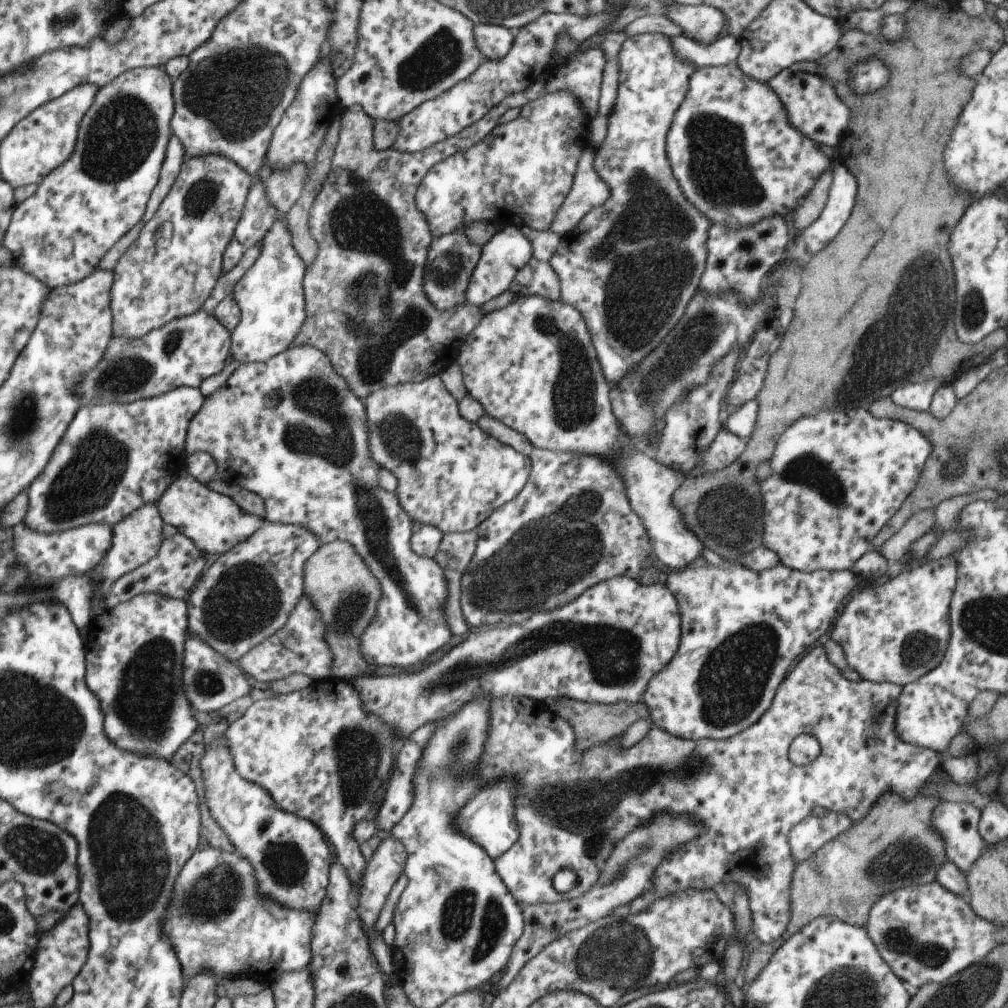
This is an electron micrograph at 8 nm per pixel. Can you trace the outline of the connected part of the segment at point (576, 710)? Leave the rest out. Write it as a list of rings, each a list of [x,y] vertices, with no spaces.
[[[558,697],[553,708],[556,714],[567,720],[574,729],[575,743],[581,753],[596,745],[603,745],[614,737],[620,737],[628,730],[628,727],[638,719],[650,719],[649,710],[643,701],[620,701],[609,705],[585,703],[566,697]]]

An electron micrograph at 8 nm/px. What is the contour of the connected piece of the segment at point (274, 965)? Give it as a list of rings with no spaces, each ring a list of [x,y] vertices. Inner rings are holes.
[[[206,846],[196,851],[183,866],[175,882],[174,901],[165,918],[164,934],[178,952],[183,971],[190,977],[210,972],[220,978],[253,978],[270,988],[282,973],[302,970],[311,961],[311,928],[316,915],[292,910],[259,894],[253,866],[238,853]]]

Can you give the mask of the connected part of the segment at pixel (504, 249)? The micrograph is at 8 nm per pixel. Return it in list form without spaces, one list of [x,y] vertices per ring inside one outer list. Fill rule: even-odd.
[[[505,225],[504,230],[496,234],[481,247],[481,257],[473,270],[466,293],[466,304],[481,307],[504,291],[507,291],[518,270],[528,264],[532,258],[531,242],[514,225]]]

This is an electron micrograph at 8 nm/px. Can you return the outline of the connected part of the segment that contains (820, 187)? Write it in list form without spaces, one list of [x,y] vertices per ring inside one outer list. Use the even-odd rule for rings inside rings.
[[[832,168],[826,169],[822,176],[816,181],[811,193],[806,197],[806,200],[794,212],[794,230],[802,232],[808,228],[813,222],[818,220],[820,213],[824,210],[824,205],[828,200],[829,190],[833,181]]]

